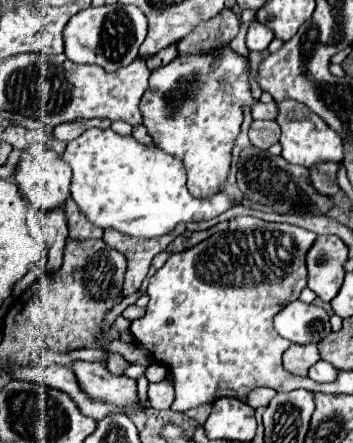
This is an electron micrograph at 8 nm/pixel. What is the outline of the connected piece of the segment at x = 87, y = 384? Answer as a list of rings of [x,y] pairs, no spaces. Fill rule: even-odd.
[[[74,362],[74,372],[80,388],[88,392],[90,398],[100,402],[112,402],[118,406],[138,404],[136,380],[126,376],[114,376],[98,362]]]

